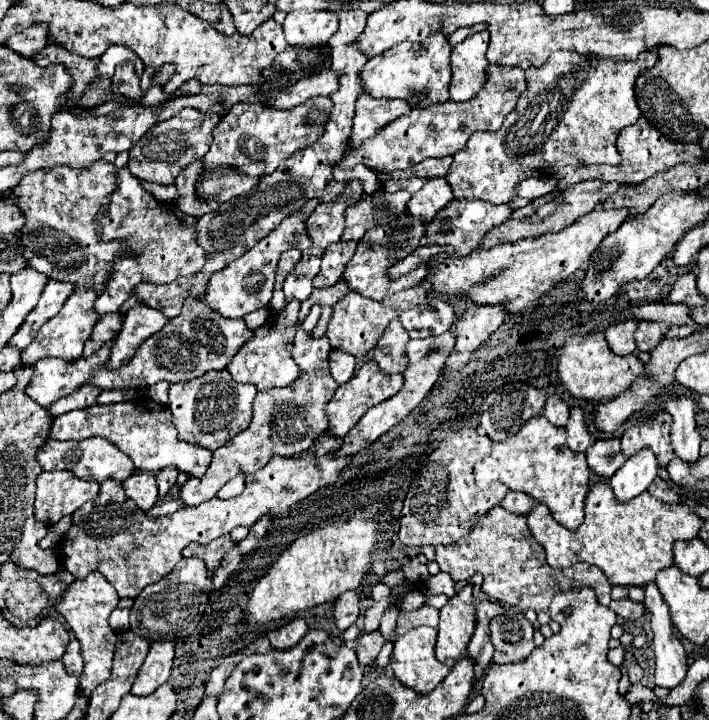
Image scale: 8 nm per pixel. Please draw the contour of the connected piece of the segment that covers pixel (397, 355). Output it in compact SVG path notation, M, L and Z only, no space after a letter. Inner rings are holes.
M392 319L374 349L374 361L384 373L402 373L406 363L404 349L408 341L410 337L406 329L400 325L400 319Z

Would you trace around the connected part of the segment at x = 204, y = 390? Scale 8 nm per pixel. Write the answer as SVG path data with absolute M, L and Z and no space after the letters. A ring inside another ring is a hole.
M208 371L194 381L172 383L168 389L168 407L174 415L174 425L182 441L216 451L228 439L250 425L252 401L256 393L258 391L254 385L232 381L232 375L228 371Z

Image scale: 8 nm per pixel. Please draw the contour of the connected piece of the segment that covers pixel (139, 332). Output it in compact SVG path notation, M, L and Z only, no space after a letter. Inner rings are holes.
M138 303L124 315L122 337L130 343L140 343L152 337L152 333L158 333L166 323L168 317L164 317L164 313Z

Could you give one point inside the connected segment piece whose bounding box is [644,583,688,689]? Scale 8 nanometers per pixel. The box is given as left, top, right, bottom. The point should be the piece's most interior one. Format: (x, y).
(670, 668)

